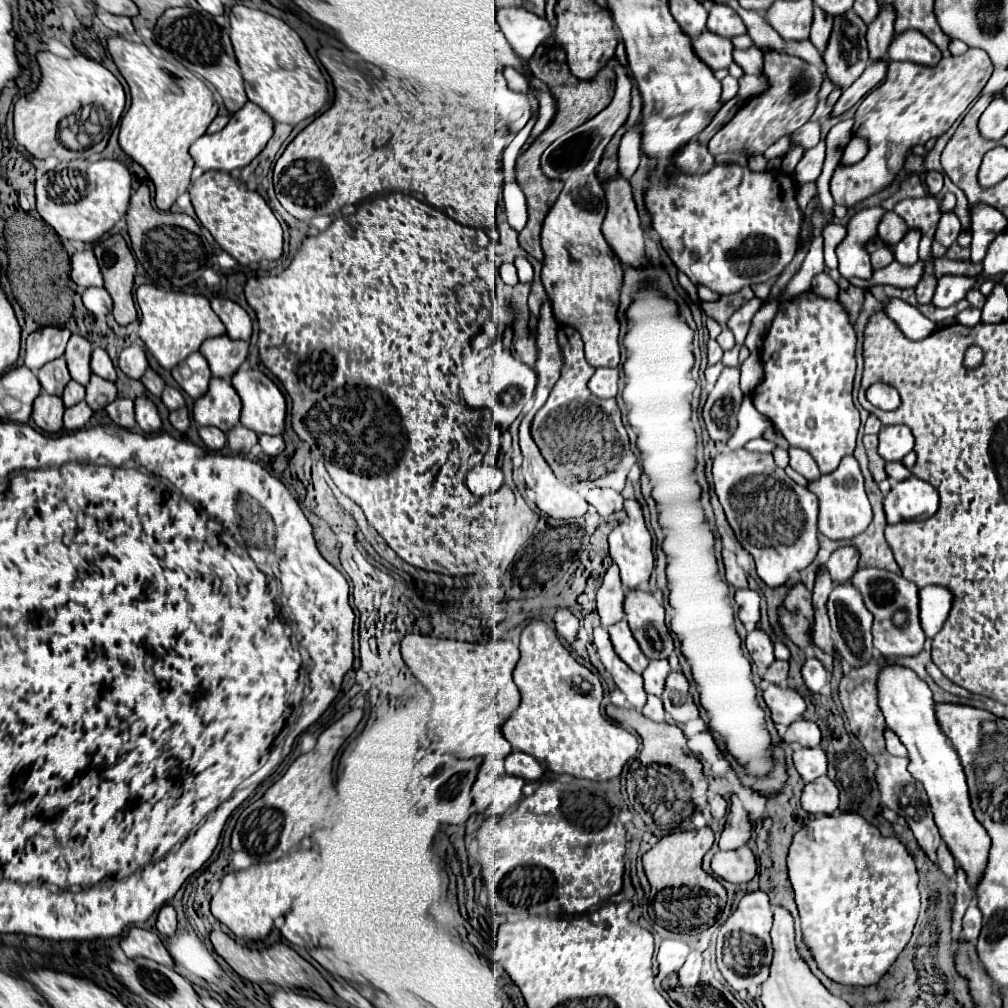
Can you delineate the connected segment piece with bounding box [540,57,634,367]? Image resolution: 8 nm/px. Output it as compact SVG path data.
M614 57L616 65L616 93L612 103L602 109L596 117L592 117L590 121L586 121L584 125L564 133L562 137L558 137L544 153L542 153L542 171L546 177L550 179L562 179L564 189L560 191L556 203L550 207L544 223L542 223L542 251L544 251L544 261L542 261L542 285L546 289L548 301L552 303L552 311L554 311L554 319L562 325L570 325L574 329L578 329L578 333L582 335L584 341L584 351L586 351L586 361L592 367L618 367L620 363L620 347L618 347L618 333L620 333L620 325L618 325L618 317L616 317L616 309L618 309L618 289L622 283L622 265L616 257L616 253L610 249L610 245L606 243L600 227L604 221L604 213L606 213L606 201L604 201L604 191L602 191L602 183L598 181L596 175L596 167L602 159L602 153L606 149L606 145L610 143L610 139L614 137L614 133L626 123L628 115L630 115L630 101L632 101L632 75L628 73L628 67L624 67L622 63L618 63L618 59Z

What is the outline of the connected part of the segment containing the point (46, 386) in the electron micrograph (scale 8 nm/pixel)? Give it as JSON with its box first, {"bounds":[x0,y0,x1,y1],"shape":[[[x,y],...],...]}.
{"bounds":[38,357,72,395],"shape":[[[60,357],[60,359],[54,359],[54,361],[46,363],[38,371],[38,379],[40,379],[40,385],[42,385],[42,389],[46,393],[50,393],[50,395],[62,395],[64,387],[72,379],[70,373],[68,373],[68,367],[66,367],[66,359]]]}

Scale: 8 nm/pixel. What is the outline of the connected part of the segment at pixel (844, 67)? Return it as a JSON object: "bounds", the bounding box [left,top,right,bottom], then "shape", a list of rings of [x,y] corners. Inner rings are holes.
{"bounds":[822,11,870,89],"shape":[[[854,11],[834,17],[832,37],[822,57],[826,63],[826,77],[842,89],[850,87],[856,77],[862,75],[870,63],[870,53],[866,45],[866,23]]]}

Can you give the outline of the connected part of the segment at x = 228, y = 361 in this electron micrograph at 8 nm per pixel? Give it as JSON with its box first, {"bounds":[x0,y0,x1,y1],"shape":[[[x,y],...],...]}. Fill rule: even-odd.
{"bounds":[200,335,248,379],"shape":[[[220,335],[220,337],[206,339],[200,347],[200,353],[208,359],[208,365],[210,365],[210,371],[214,377],[232,379],[232,375],[238,371],[238,367],[246,361],[248,343],[234,341],[226,335]]]}

